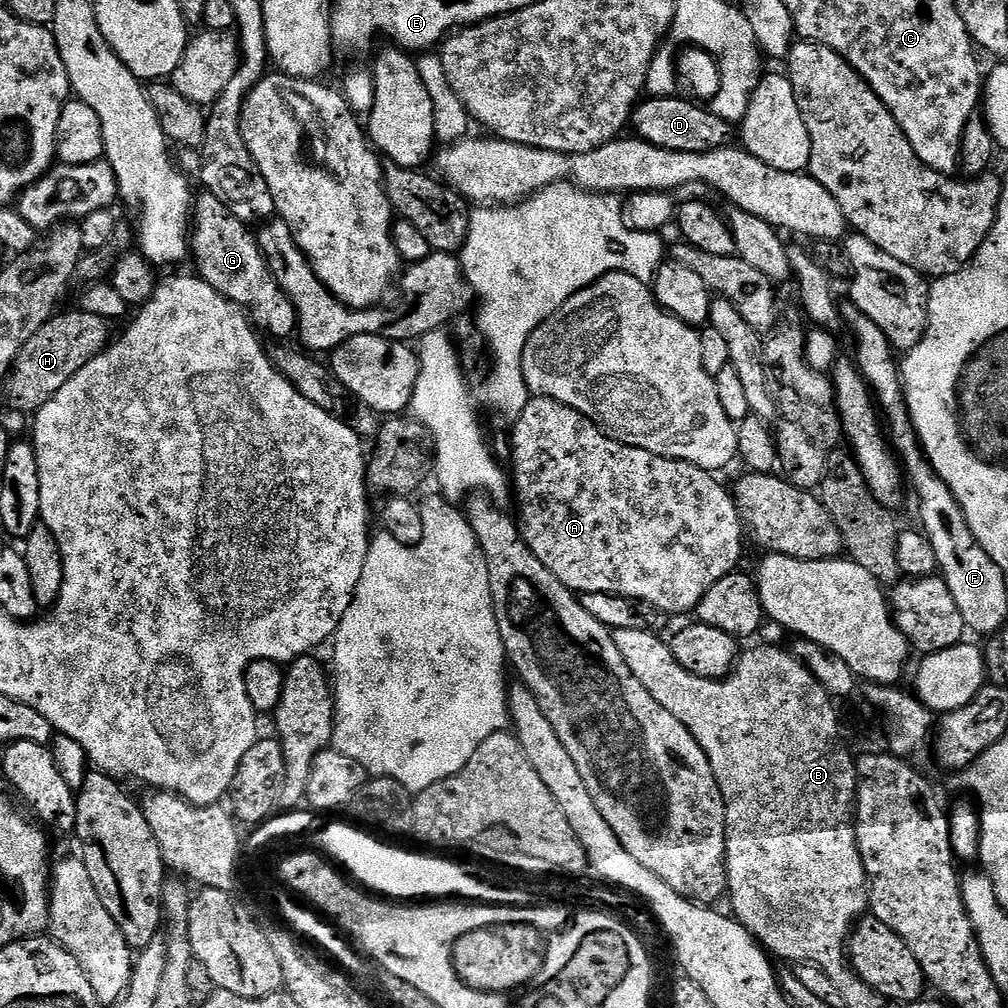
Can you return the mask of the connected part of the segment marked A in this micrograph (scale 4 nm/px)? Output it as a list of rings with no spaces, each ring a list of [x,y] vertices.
[[[532,396],[520,415],[515,417],[513,424],[516,424],[512,428],[512,464],[516,467],[514,500],[520,503],[519,530],[524,535],[526,546],[534,550],[534,558],[538,558],[538,562],[542,562],[542,566],[546,566],[546,570],[550,570],[550,574],[554,574],[554,578],[558,578],[558,582],[565,584],[571,592],[627,596],[629,600],[650,602],[666,614],[691,613],[700,605],[706,590],[710,590],[714,582],[726,578],[726,574],[735,572],[741,567],[740,555],[744,552],[744,540],[746,541],[744,521],[740,518],[735,495],[729,489],[727,492],[716,481],[717,477],[713,473],[681,460],[671,460],[665,456],[650,454],[650,450],[618,442],[599,424],[595,424],[578,410],[545,396]]]

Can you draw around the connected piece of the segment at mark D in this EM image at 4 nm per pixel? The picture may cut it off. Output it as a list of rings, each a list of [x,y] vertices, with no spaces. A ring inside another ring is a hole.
[[[680,94],[641,99],[637,103],[636,109],[632,111],[630,128],[631,131],[636,131],[633,133],[641,140],[650,142],[659,148],[678,150],[686,154],[727,148],[731,141],[728,139],[734,132],[733,125],[718,118],[718,114],[714,114],[711,107],[705,106],[695,99],[685,98]],[[683,98],[688,100],[683,100]]]

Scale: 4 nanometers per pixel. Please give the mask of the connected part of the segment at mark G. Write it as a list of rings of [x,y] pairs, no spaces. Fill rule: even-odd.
[[[207,190],[195,197],[190,217],[190,260],[196,263],[195,271],[218,294],[233,300],[244,309],[261,333],[269,332],[276,338],[288,338],[297,331],[296,311],[278,286],[270,270],[264,251],[260,249],[257,233],[240,220],[214,194]],[[264,331],[264,332],[263,332]]]

